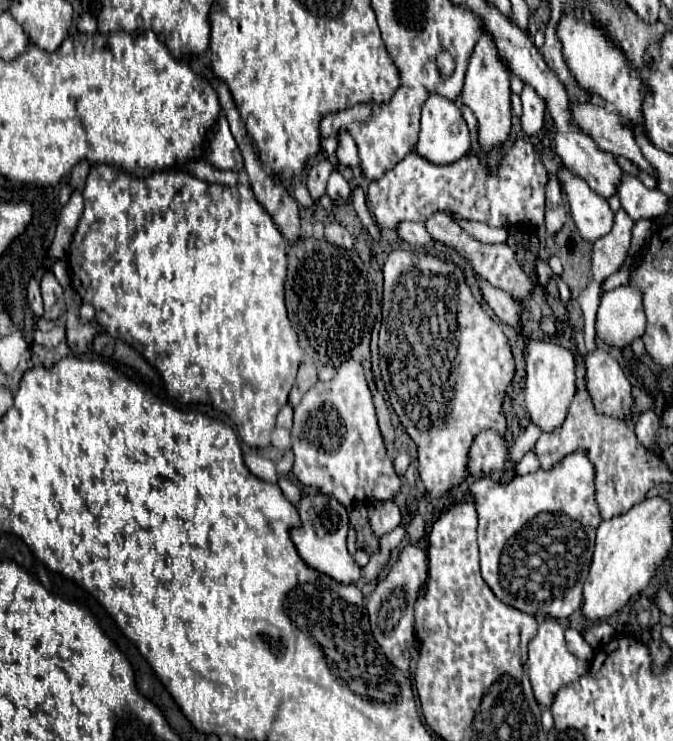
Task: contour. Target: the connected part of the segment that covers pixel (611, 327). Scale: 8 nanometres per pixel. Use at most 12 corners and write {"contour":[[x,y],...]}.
{"contour":[[631,285],[601,295],[597,335],[625,347],[643,337],[643,295]]}

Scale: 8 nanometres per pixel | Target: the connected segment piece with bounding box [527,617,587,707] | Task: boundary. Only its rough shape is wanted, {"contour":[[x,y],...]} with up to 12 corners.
{"contour":[[545,617],[529,641],[527,671],[547,707],[587,663],[567,651],[559,621]]}

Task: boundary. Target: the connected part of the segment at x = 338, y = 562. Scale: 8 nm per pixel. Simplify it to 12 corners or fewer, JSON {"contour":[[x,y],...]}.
{"contour":[[311,495],[289,531],[301,559],[343,585],[361,569],[347,553],[349,519],[337,499]]}

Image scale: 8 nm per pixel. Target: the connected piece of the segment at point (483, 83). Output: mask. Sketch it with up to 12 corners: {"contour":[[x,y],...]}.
{"contour":[[493,35],[477,41],[463,101],[485,151],[511,129],[511,71]]}

